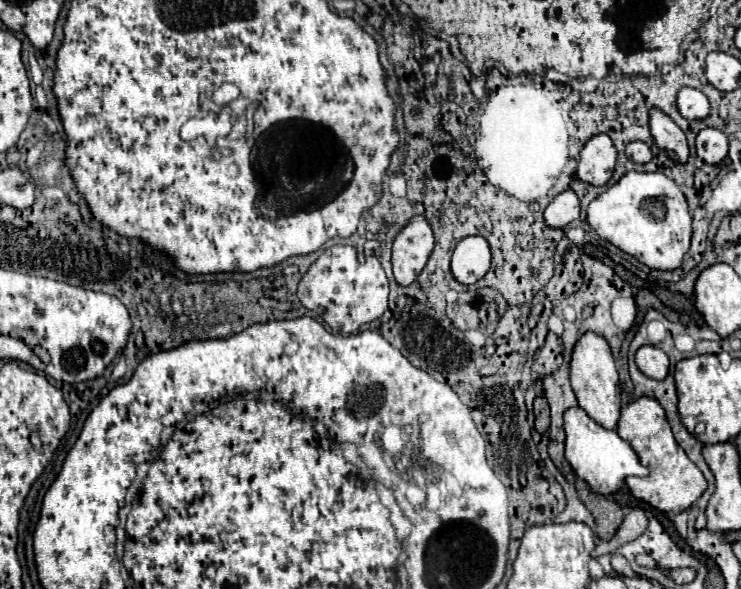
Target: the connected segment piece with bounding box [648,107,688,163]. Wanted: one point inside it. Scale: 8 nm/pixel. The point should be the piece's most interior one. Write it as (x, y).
(669, 137)

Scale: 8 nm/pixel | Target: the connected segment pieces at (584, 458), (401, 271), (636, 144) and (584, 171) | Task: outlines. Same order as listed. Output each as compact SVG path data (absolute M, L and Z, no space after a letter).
M580 405L570 407L564 413L564 431L566 431L566 459L576 471L576 475L584 479L592 491L600 495L614 493L626 477L648 475L648 469L638 461L638 455L630 447L630 443L624 441L614 429L604 429L602 425L598 425L592 417L588 417L588 413Z
M424 215L412 217L394 239L392 269L398 285L416 281L434 249L434 233Z
M632 141L626 147L626 157L634 163L648 163L652 159L652 151L644 141Z
M594 135L580 151L578 177L590 185L606 185L614 173L616 157L616 147L608 135Z

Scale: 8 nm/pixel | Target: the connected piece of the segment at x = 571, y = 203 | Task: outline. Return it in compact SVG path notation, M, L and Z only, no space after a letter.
M574 191L560 193L544 211L544 221L550 227L566 227L576 219L580 219L580 201Z

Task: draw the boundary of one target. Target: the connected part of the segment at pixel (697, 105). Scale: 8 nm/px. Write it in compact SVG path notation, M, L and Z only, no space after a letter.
M682 87L678 91L676 103L678 103L680 115L686 117L686 119L704 119L710 113L710 103L700 89Z

